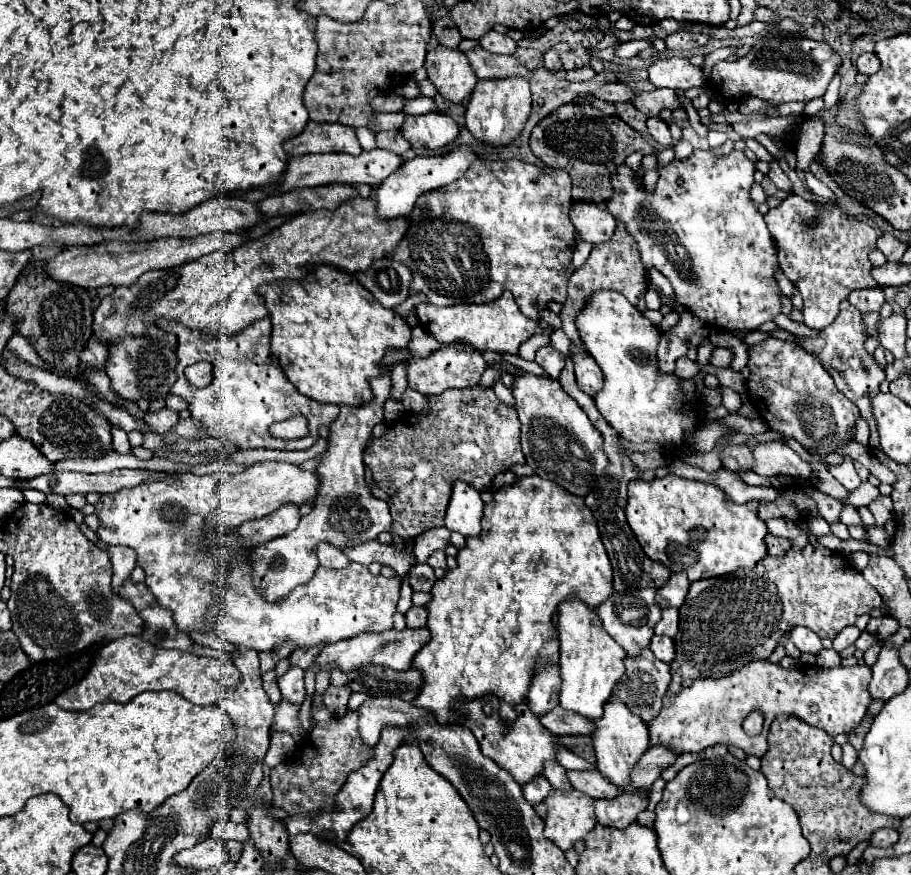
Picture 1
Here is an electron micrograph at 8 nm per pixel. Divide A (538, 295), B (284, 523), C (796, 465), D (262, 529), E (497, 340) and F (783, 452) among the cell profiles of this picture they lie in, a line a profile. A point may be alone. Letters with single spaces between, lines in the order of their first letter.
A
B D
C F
E

